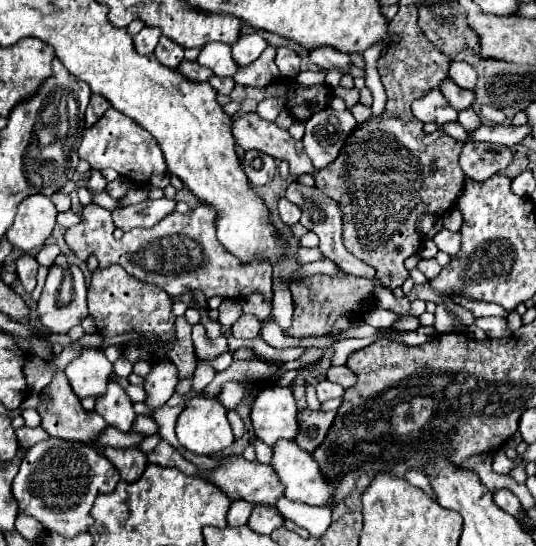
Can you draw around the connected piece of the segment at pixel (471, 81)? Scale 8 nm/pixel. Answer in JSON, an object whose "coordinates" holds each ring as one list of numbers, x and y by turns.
{"coordinates":[[453,62,451,68,449,68,449,78,451,78,459,88,475,90,475,84,477,84,477,70,475,70,471,64]]}

